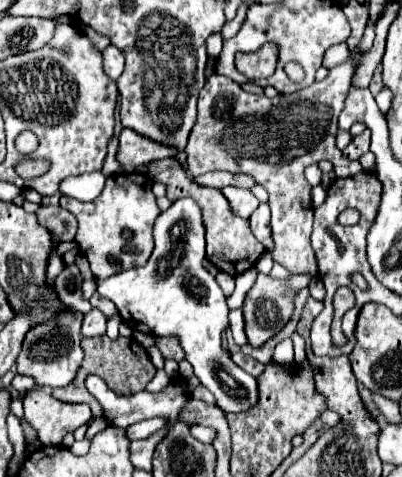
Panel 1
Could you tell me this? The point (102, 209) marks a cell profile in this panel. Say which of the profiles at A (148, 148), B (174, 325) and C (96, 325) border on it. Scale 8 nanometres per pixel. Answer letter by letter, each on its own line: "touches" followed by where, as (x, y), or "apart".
A: touches (130, 172)
B: touches (147, 258)
C: apart

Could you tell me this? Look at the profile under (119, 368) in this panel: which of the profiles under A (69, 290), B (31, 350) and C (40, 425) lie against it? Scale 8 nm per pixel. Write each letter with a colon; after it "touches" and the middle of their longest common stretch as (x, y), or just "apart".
A: apart
B: touches (79, 366)
C: touches (73, 403)

